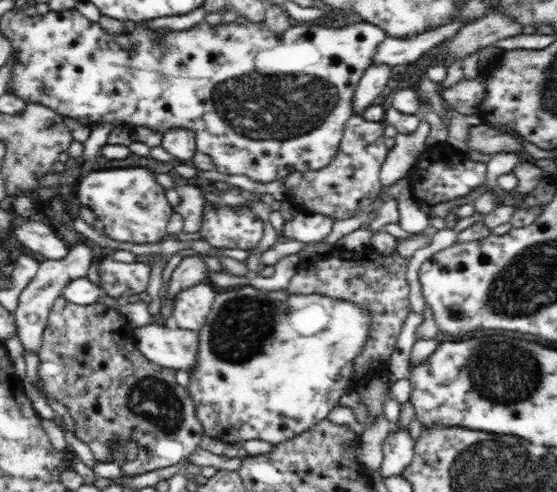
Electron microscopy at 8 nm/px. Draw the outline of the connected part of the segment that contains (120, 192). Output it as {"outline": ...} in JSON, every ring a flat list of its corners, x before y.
{"outline":[[99,167,75,182,75,196,82,206,88,206,104,224,103,233,118,242,159,242,168,236,166,227,173,206,168,202,164,188,156,182,153,172,145,167]]}

